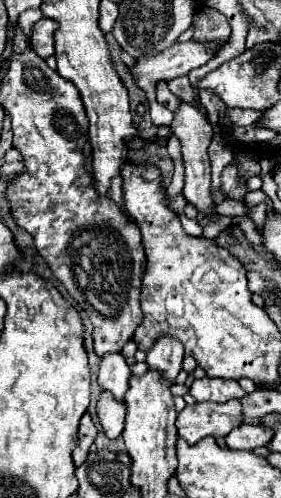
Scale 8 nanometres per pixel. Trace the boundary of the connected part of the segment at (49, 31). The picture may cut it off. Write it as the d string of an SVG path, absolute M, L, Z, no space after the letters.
M41 18L31 32L31 48L41 56L41 58L49 58L53 56L55 48L53 48L53 34L57 30L57 22L51 18Z

